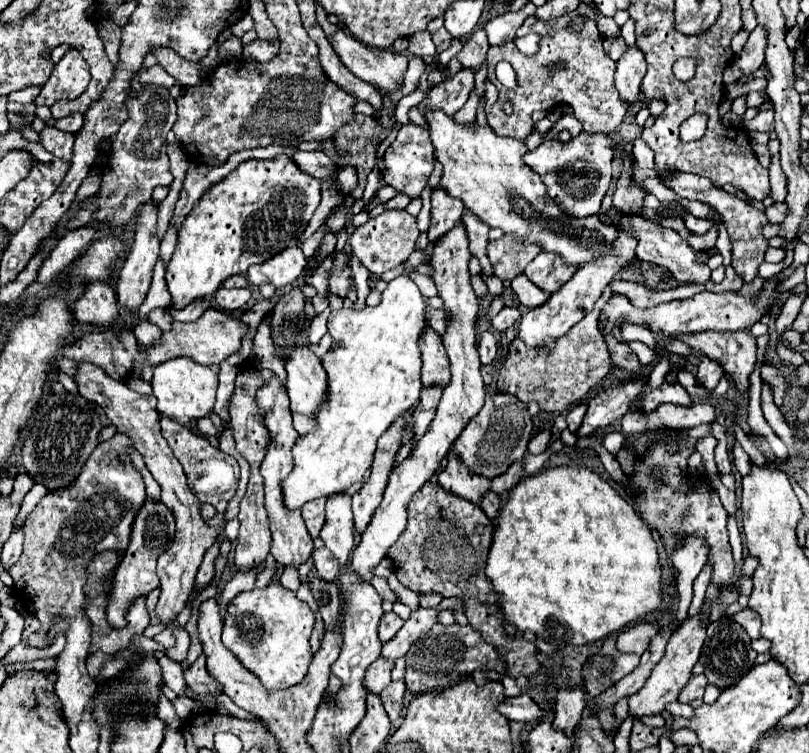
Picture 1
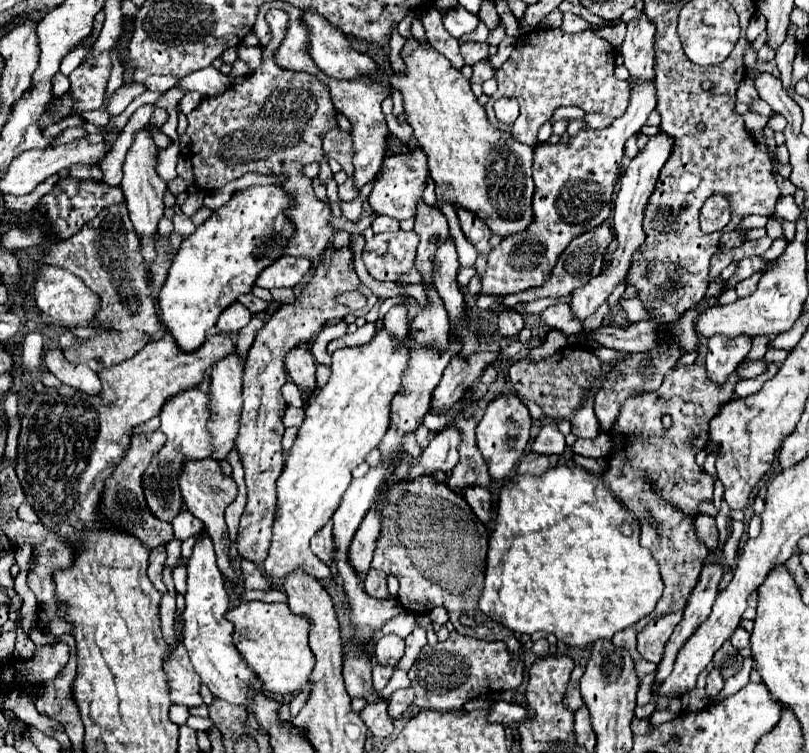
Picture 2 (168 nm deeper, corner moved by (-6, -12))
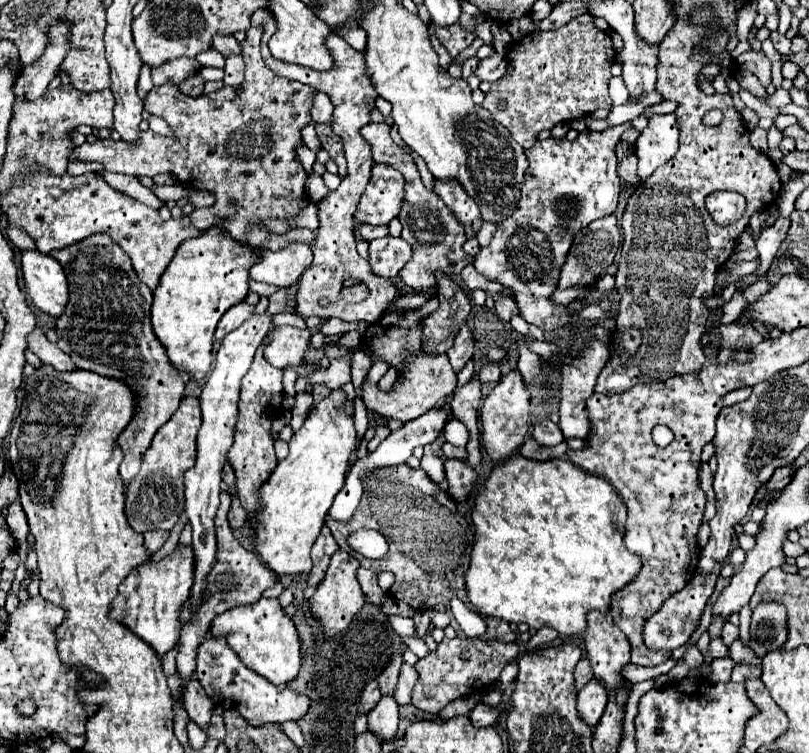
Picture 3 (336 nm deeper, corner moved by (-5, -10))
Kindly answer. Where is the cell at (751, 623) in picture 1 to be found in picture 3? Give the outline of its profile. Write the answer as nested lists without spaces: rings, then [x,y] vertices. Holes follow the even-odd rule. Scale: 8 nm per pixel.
[[[729,621],[723,625],[723,629],[721,629],[721,639],[723,639],[723,643],[729,647],[735,639],[739,637],[739,627],[735,627],[735,625],[731,625]]]

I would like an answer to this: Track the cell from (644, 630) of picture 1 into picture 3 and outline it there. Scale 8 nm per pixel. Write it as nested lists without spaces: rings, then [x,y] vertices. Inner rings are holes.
[[[717,571],[717,575],[709,575],[709,579],[701,579],[701,575],[693,575],[691,581],[685,585],[685,589],[681,589],[679,593],[675,593],[673,597],[669,597],[661,611],[657,611],[647,623],[645,623],[645,645],[649,649],[677,649],[683,643],[687,643],[687,639],[693,635],[693,631],[699,627],[699,619],[703,615],[703,609],[707,605],[707,599],[711,597],[717,577],[721,571]]]

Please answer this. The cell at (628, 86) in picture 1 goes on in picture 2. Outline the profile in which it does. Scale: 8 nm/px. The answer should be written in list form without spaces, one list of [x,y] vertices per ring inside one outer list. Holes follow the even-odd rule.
[[[644,15],[628,23],[622,57],[632,83],[654,79],[654,31],[654,25]]]

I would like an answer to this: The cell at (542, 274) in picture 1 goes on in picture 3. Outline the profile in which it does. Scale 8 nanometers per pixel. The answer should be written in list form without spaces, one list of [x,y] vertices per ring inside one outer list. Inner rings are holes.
[[[607,215],[607,217],[601,217],[601,219],[593,221],[593,223],[589,223],[573,241],[567,263],[561,269],[559,289],[569,289],[569,287],[575,287],[579,283],[581,285],[593,283],[601,275],[601,271],[607,269],[613,263],[613,257],[615,257],[615,253],[619,249],[619,243],[621,243],[621,231],[619,231],[615,215]]]

